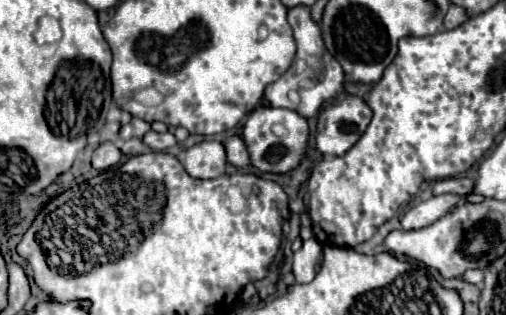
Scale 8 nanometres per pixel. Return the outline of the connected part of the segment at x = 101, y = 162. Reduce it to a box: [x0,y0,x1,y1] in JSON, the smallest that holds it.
[92,143,122,171]

